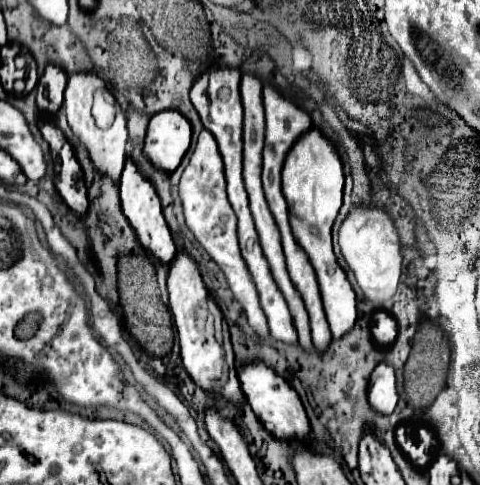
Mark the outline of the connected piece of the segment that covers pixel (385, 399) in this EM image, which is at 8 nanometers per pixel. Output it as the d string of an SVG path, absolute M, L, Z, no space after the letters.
M382 361L376 365L370 377L368 401L382 415L390 415L396 409L398 389L396 389L396 373L394 373L392 363Z

